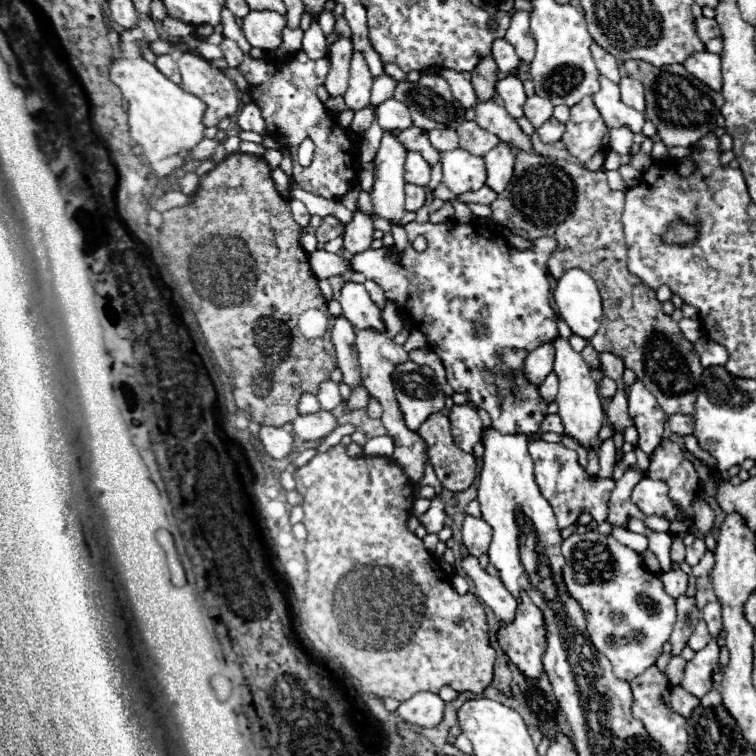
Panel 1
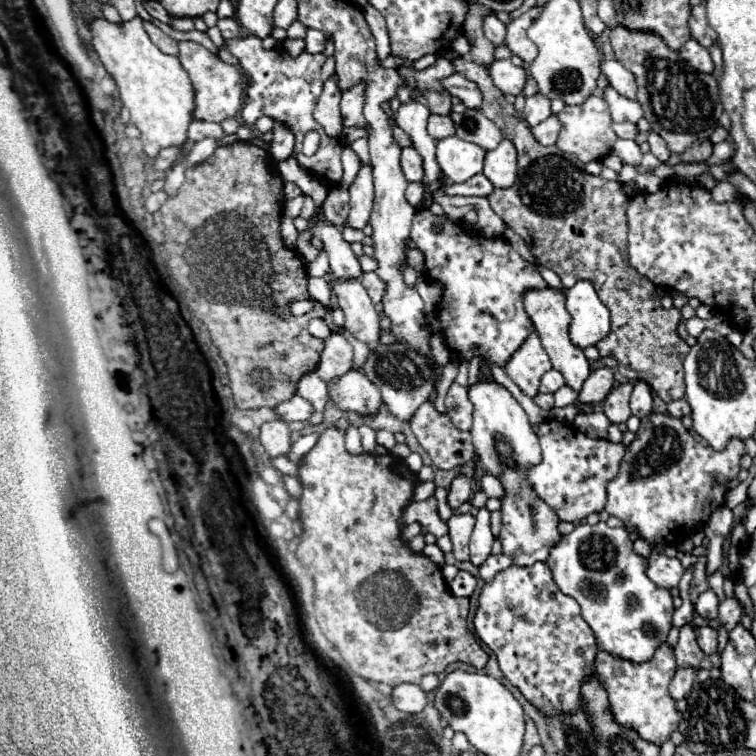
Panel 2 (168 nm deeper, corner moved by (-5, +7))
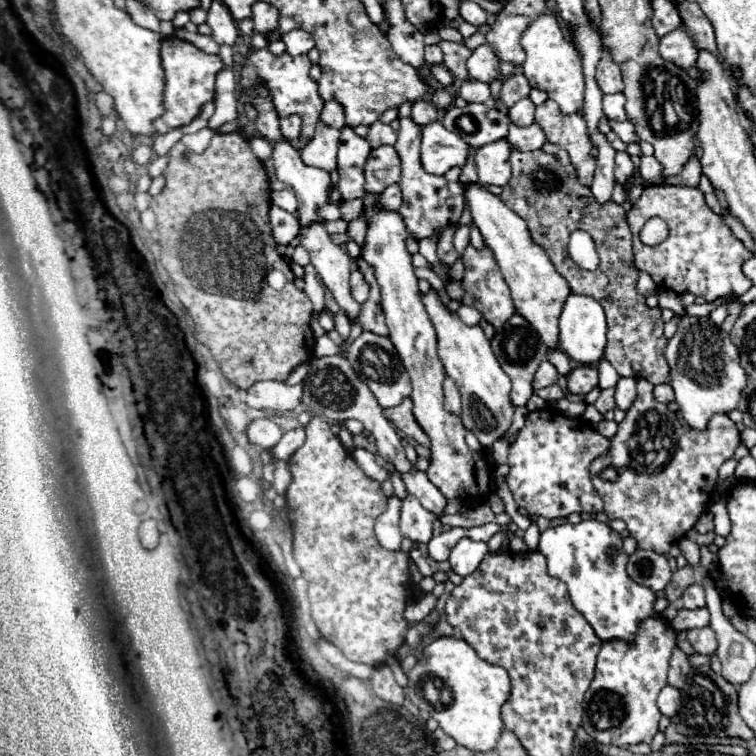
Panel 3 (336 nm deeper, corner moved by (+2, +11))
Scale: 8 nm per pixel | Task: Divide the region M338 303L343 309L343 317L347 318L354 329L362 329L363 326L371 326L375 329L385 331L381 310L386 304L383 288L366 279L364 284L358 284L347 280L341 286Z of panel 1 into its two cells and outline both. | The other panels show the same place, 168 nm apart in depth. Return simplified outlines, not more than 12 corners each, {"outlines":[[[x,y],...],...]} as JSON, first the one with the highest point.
{"outlines":[[[366,279],[367,293],[380,309],[386,304],[383,288]],[[347,280],[338,303],[354,329],[386,327],[364,284]]]}

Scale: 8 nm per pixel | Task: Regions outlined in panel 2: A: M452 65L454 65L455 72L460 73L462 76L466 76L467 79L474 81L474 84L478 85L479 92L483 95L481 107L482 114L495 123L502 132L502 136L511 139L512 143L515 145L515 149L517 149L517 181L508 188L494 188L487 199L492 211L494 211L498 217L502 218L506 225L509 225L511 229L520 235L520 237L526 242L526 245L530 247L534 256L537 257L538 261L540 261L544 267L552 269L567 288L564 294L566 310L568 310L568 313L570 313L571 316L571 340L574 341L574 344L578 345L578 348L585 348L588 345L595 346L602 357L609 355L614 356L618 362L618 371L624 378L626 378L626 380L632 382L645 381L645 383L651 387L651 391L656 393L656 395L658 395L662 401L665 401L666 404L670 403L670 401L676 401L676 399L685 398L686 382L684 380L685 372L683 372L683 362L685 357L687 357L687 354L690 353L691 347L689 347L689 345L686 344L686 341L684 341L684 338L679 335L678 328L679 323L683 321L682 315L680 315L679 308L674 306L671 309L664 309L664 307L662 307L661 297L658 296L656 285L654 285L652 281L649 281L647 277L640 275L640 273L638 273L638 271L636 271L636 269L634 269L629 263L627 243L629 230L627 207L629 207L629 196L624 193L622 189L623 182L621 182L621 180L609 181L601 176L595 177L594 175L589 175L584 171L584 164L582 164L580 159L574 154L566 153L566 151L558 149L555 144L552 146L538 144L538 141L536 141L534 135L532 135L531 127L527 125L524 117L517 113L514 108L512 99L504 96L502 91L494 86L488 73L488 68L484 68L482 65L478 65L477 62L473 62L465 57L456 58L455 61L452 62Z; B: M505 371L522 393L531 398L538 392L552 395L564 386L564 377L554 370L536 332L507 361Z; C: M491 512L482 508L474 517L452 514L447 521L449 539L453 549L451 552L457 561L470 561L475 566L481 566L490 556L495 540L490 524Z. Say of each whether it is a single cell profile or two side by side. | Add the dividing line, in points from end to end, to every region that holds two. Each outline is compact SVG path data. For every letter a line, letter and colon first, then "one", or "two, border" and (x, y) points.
A: two, border (567, 288), (579, 278), (585, 278), (609, 310), (609, 330), (594, 345)
B: two, border (553, 368), (550, 368), (541, 377), (538, 385), (539, 391)
C: two, border (475, 517), (468, 539), (469, 560)

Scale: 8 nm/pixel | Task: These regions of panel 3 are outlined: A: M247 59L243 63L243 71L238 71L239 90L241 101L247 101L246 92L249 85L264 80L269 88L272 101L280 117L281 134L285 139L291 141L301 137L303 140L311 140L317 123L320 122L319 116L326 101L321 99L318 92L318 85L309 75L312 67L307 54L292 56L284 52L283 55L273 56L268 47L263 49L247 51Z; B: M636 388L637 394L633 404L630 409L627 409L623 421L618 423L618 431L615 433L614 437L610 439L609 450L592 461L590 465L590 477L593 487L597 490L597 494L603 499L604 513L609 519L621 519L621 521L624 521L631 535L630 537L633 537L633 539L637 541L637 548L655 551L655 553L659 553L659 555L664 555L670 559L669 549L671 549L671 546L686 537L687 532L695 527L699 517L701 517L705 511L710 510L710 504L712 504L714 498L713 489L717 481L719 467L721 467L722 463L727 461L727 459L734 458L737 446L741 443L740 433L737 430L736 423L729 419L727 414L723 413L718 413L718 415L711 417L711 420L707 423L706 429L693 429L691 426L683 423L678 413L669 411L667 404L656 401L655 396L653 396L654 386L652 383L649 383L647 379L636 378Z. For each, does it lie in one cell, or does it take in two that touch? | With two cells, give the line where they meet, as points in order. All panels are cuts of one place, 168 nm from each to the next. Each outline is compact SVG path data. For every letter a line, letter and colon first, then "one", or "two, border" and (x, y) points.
A: two, border (280, 118), (294, 113), (297, 114), (301, 120), (300, 136)
B: one

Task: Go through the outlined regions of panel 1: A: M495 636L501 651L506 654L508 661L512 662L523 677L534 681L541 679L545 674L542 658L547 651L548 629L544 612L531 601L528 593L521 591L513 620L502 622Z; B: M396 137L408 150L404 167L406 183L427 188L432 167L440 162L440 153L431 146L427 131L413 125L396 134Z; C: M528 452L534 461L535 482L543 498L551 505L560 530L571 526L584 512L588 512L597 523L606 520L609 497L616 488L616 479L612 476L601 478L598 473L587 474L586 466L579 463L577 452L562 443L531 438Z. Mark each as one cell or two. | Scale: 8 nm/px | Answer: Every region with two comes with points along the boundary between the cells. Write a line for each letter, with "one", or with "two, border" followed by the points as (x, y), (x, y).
A: one
B: two, border (408, 151), (416, 151), (431, 167)
C: one

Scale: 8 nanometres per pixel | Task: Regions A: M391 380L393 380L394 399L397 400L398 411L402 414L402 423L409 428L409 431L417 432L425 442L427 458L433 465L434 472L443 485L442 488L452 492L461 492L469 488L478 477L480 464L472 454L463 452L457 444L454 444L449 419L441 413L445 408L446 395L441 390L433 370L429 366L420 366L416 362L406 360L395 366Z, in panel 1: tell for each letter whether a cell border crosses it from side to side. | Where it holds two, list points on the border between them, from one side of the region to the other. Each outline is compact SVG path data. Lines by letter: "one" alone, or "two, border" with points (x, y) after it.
A: two, border (440, 412), (432, 413), (416, 431)

